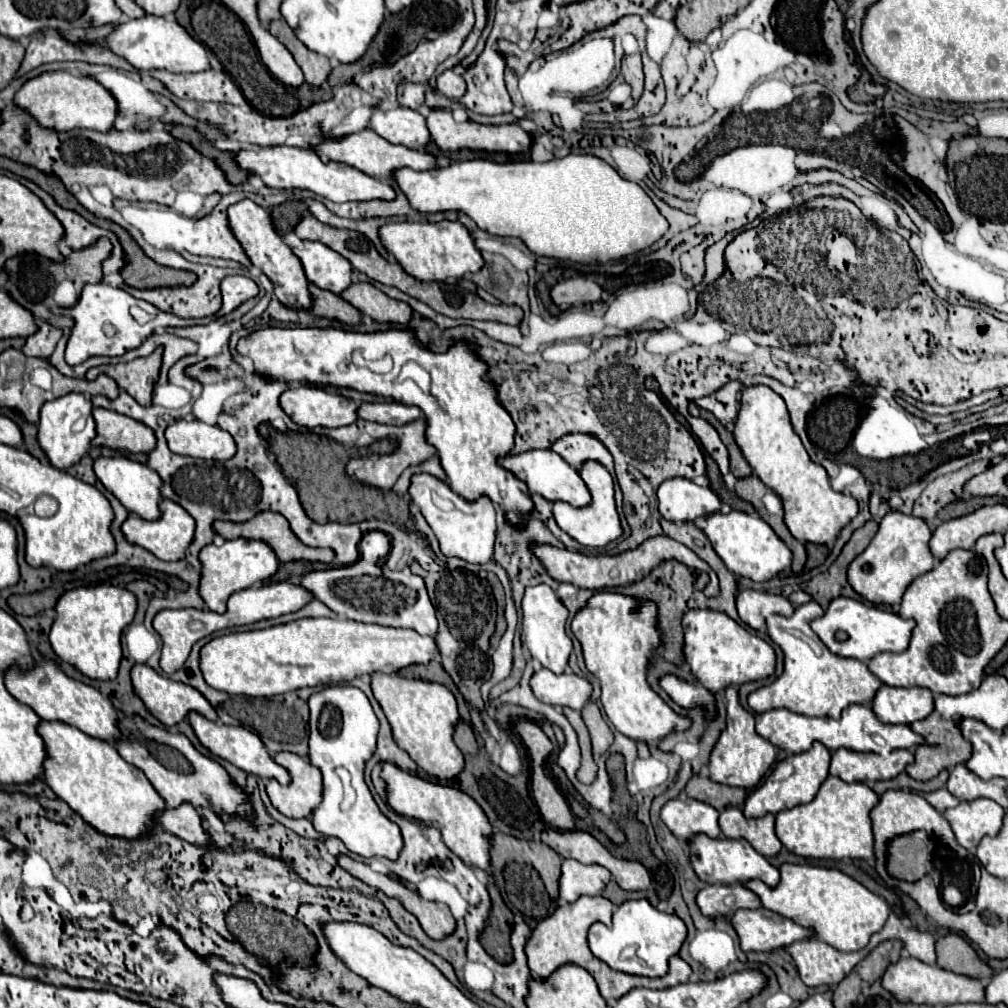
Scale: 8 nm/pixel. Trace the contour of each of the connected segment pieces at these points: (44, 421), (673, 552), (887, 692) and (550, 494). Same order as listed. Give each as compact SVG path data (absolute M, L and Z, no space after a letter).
M75 392L55 398L51 402L45 402L41 406L37 442L55 468L67 470L75 466L89 452L91 440L95 436L95 422L93 422L91 410L93 410L91 402L85 400L83 394L75 394Z
M653 536L653 538L647 538L643 544L639 544L637 548L633 550L625 550L621 554L615 554L615 556L607 556L607 554L599 554L599 556L587 556L587 554L581 554L581 552L571 552L571 550L565 550L565 548L555 548L551 544L531 544L531 552L541 560L541 564L545 566L547 574L553 578L553 580L559 580L559 582L569 582L573 586L579 586L579 588L591 588L591 590L601 590L601 588L609 588L609 586L623 586L623 584L629 584L629 582L635 582L635 580L641 580L645 574L649 574L649 570L653 566L657 566L659 562L663 560L679 560L683 562L685 566L689 568L695 568L695 570L701 570L709 576L709 582L703 590L705 596L715 596L719 594L719 586L717 586L717 578L715 578L715 572L703 562L699 560L689 548L685 548L683 544L671 540L669 536Z
M883 684L871 708L881 722L911 724L931 714L933 694L927 688L893 688Z
M527 450L523 454L515 454L515 456L507 454L507 456L499 458L497 464L507 468L509 472L513 472L519 480L523 480L531 494L541 494L549 502L563 500L575 508L587 506L591 502L591 494L589 494L585 482L581 480L581 476L577 474L577 470L571 468L567 462L563 462L563 458L559 458L559 454L555 454L553 450Z

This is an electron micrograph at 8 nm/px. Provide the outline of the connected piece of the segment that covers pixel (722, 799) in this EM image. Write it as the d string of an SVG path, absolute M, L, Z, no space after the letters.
M693 776L687 786L685 786L687 796L695 798L695 800L703 800L711 806L715 806L717 810L723 810L727 806L743 806L745 798L747 798L747 790L743 788L731 788L731 786L721 786L711 782L709 778L701 778L701 776Z

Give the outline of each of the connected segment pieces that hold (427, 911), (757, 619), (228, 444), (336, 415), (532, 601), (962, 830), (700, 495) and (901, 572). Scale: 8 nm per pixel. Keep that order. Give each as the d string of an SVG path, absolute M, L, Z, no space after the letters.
M367 870L365 876L361 872L361 878L369 886L383 890L387 896L397 898L413 916L417 916L421 928L433 940L441 940L443 936L447 936L455 930L455 920L453 920L447 904L425 900L417 890L411 890L393 878L387 878L387 876L371 872L371 870Z
M741 590L737 594L737 612L739 618L753 630L759 630L765 624L765 614L767 612L781 614L781 616L791 616L793 614L793 604L785 596L771 596L771 594L761 594L755 590Z
M177 420L167 426L169 450L203 460L229 460L235 456L235 442L229 432L205 422Z
M305 382L289 384L289 390L281 394L279 404L297 426L305 428L339 428L357 420L355 402L339 394L329 394L327 390L309 386Z
M537 584L537 586L525 588L521 610L523 610L523 622L521 622L523 644L529 648L531 656L535 660L539 660L543 668L549 668L555 674L565 672L567 658L573 650L571 638L567 636L567 630L565 630L565 620L567 620L567 614L569 614L565 604L557 598L557 594L549 586Z
M989 798L961 802L959 806L943 812L943 818L953 828L957 842L971 854L983 836L995 836L999 832L1003 816L1005 810Z
M669 478L657 488L659 512L665 520L695 520L719 510L719 498L711 488L693 484L687 478Z
M903 512L885 514L879 522L877 534L873 536L865 552L851 562L847 570L847 582L859 596L863 596L873 604L885 604L885 606L899 604L911 580L933 568L929 538L931 538L931 530L925 524L925 520L907 516Z

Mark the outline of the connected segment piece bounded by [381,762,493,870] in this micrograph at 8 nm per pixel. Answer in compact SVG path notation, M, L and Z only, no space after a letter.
M389 762L381 764L381 780L385 782L387 804L397 814L411 818L411 820L435 824L443 836L443 842L447 844L447 848L453 854L457 854L469 866L477 866L481 870L487 870L487 866L489 866L487 834L491 834L493 828L487 822L487 816L483 814L481 806L471 796L467 796L465 792L461 792L449 784L425 780L417 774L409 774L407 770L401 770L399 766L389 764Z

